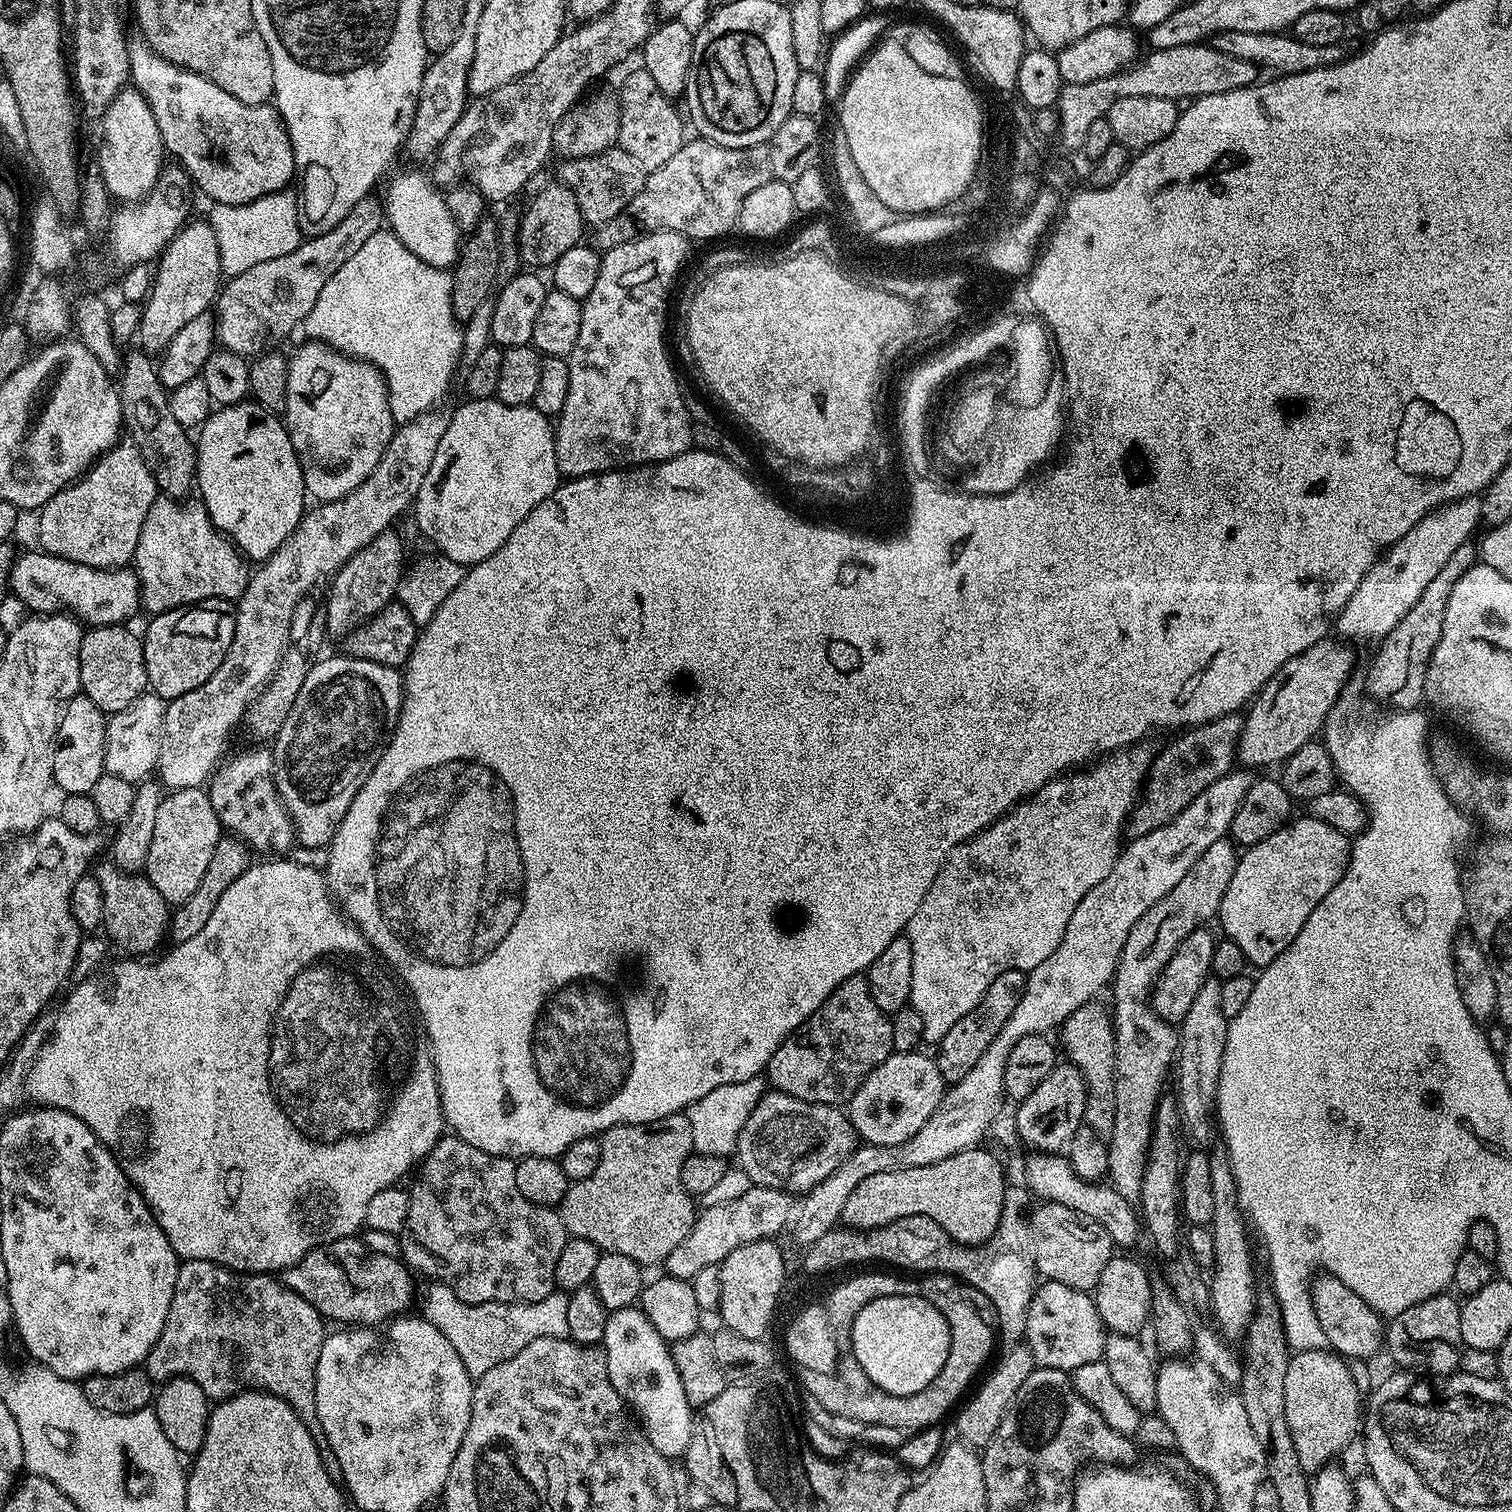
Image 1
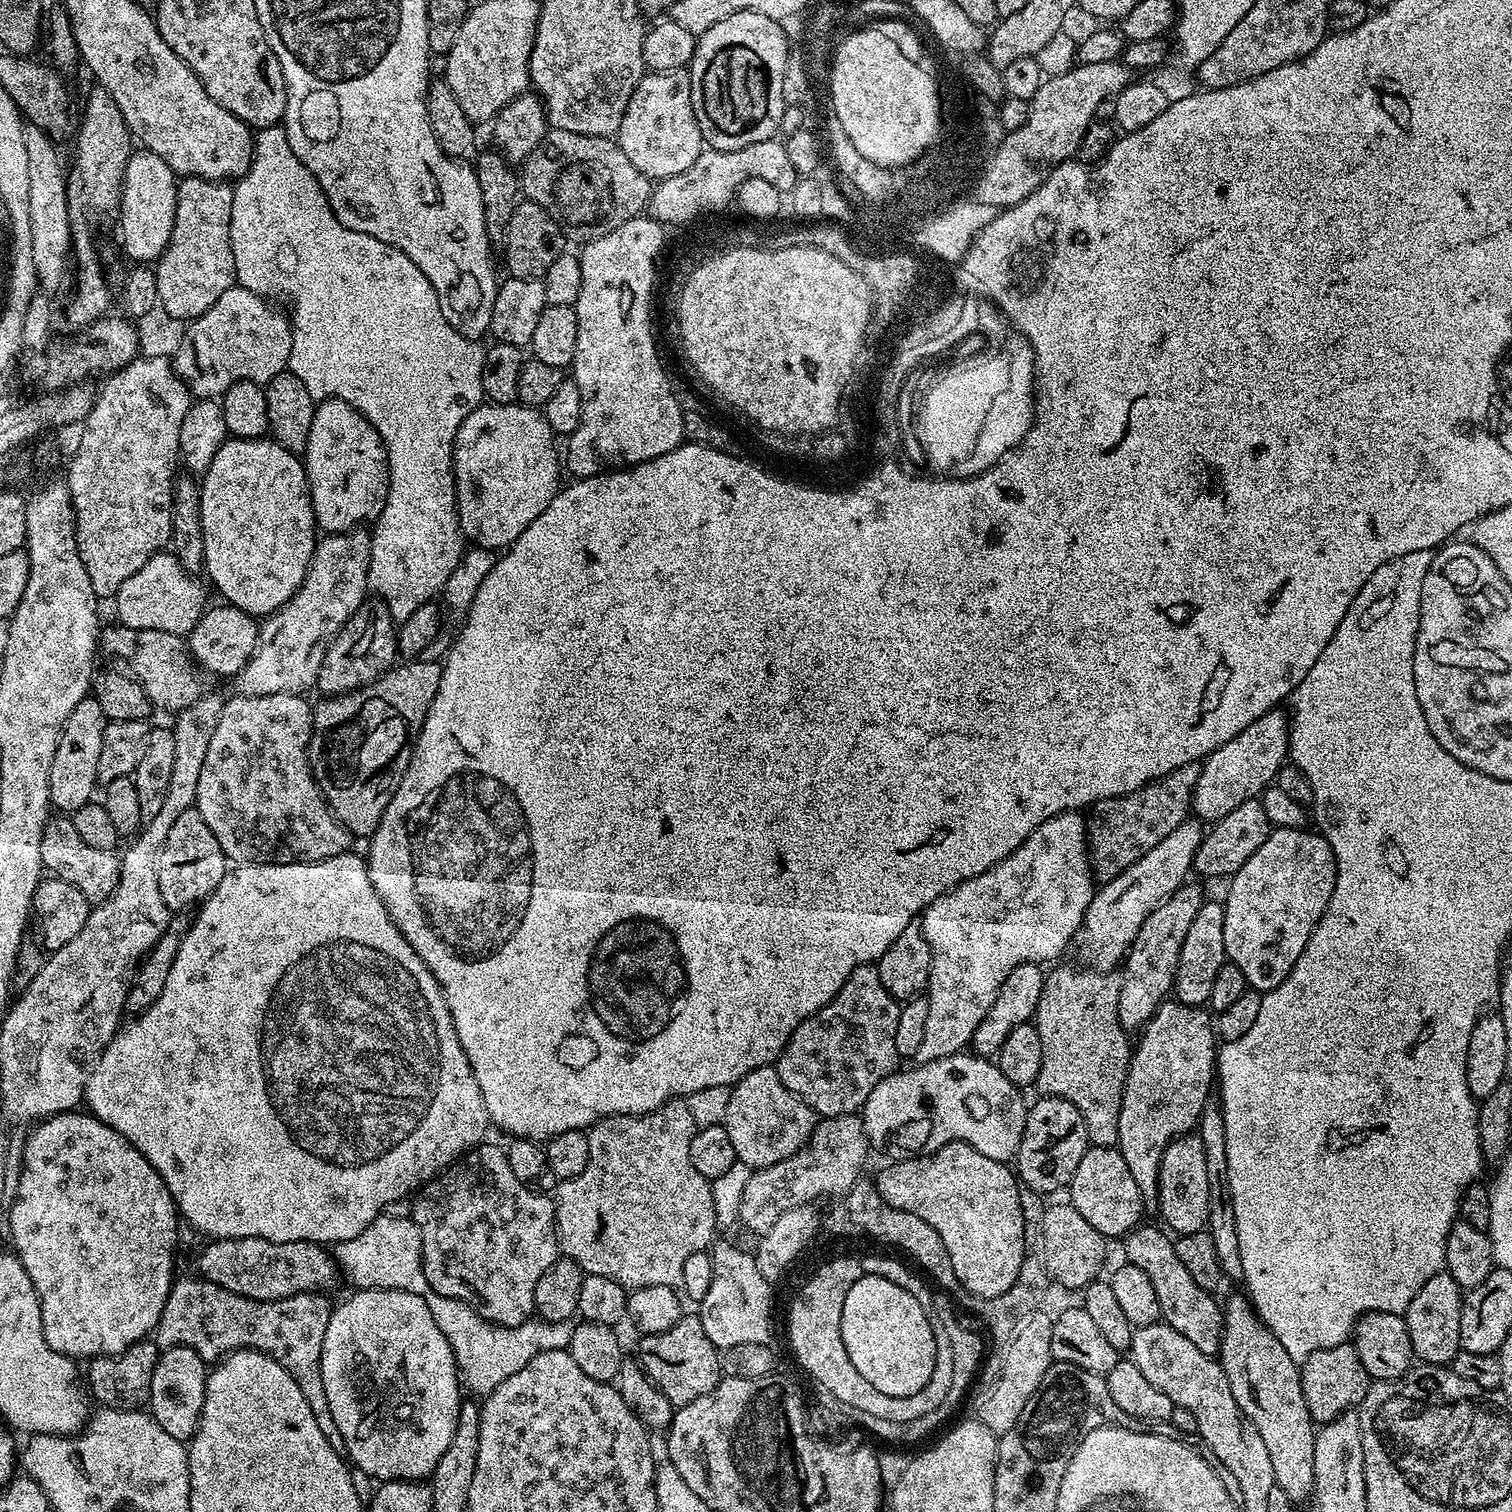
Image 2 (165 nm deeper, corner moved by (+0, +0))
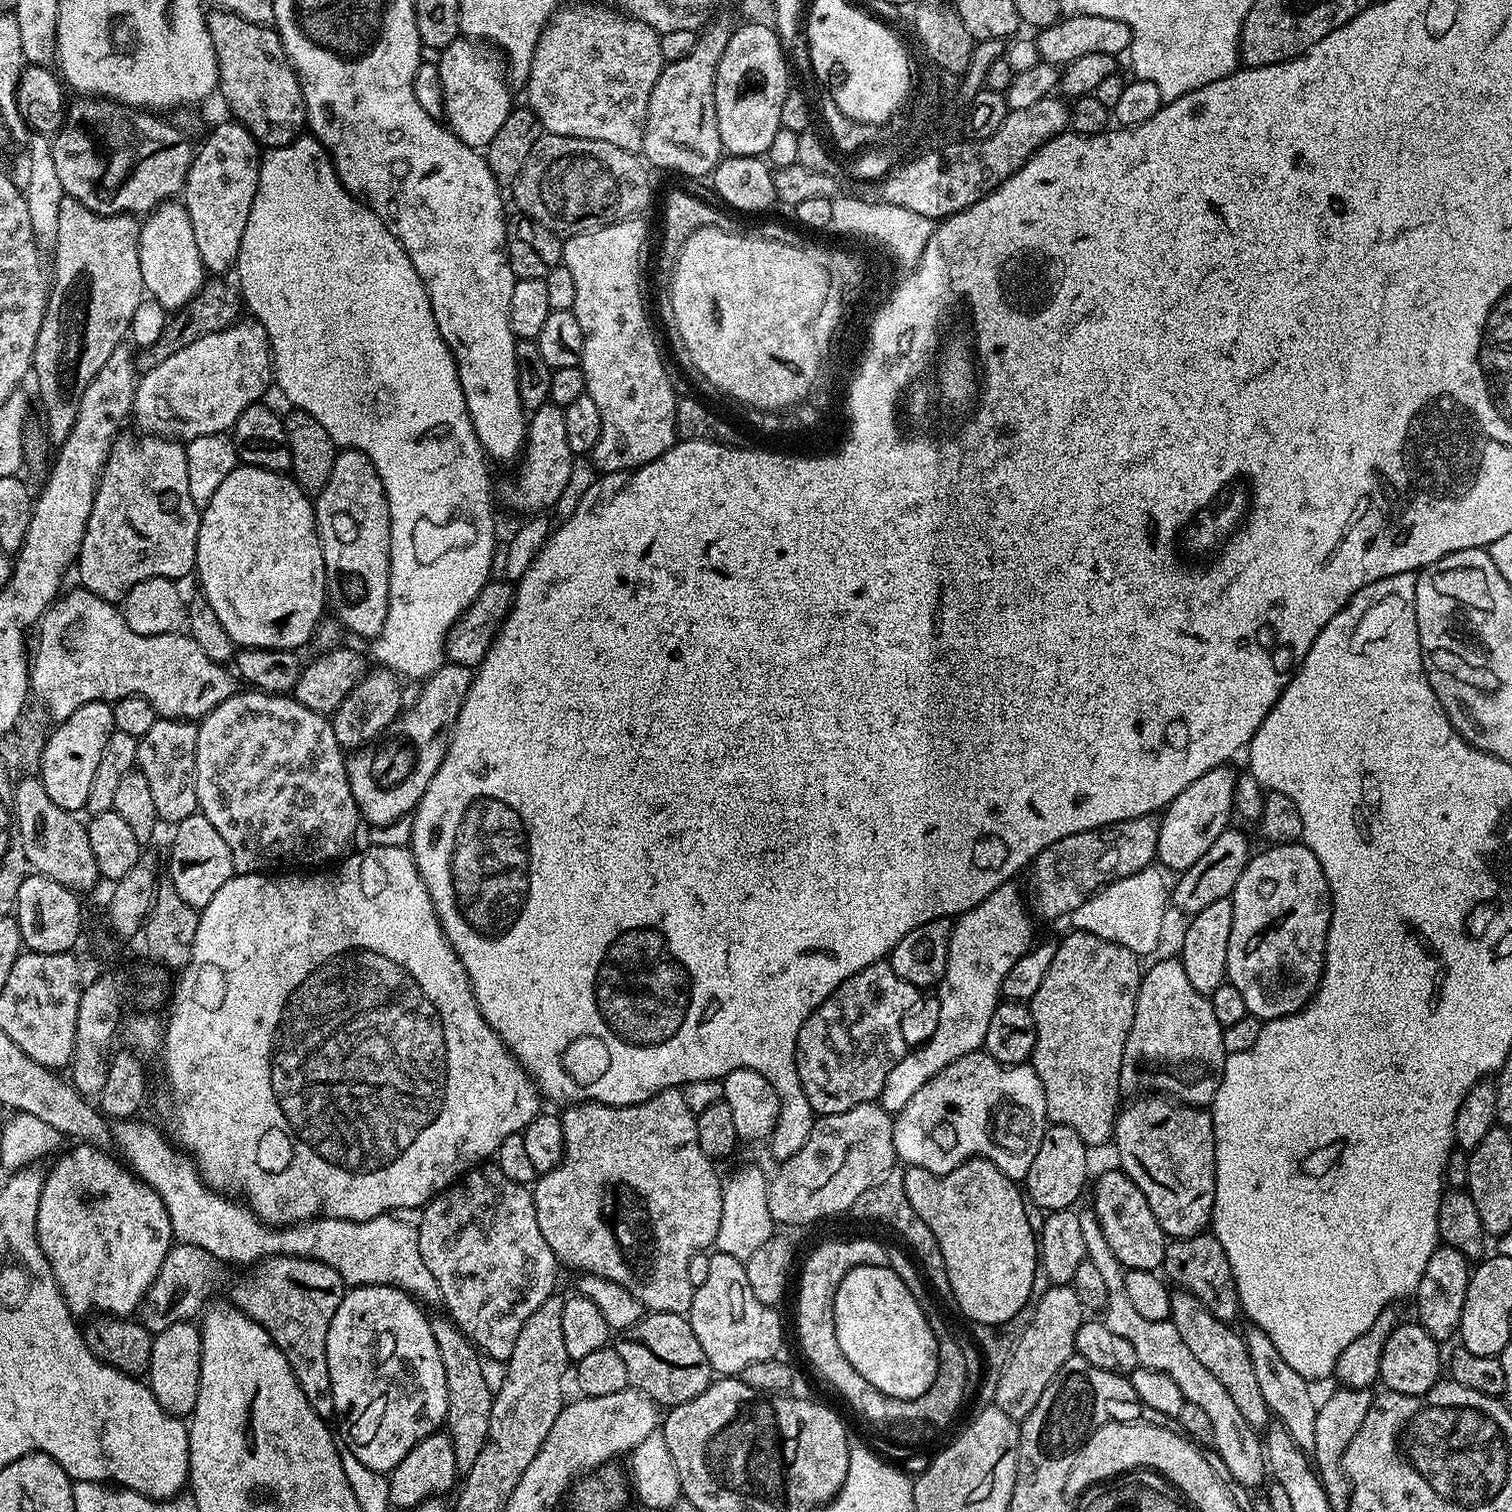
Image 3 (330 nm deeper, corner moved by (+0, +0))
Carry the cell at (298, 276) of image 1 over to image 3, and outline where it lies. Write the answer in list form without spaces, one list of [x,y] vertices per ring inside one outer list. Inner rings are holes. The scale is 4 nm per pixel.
[[[240,318],[226,329],[200,336],[177,353],[170,354],[160,365],[145,371],[139,377],[132,412],[141,433],[155,434],[160,438],[187,442],[202,438],[202,434],[228,432],[236,424],[238,414],[251,404],[263,401],[264,391],[273,383],[272,347],[263,326],[254,318]]]

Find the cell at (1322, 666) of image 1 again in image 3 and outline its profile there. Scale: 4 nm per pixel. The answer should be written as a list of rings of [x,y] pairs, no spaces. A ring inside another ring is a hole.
[[[1221,766],[1214,770],[1206,770],[1202,778],[1190,782],[1174,802],[1170,802],[1167,808],[1163,809],[1159,817],[1160,834],[1158,836],[1158,850],[1156,860],[1169,873],[1183,874],[1222,834],[1224,829],[1229,827],[1230,821],[1234,816],[1234,794],[1236,793],[1236,781],[1238,772],[1232,766]]]

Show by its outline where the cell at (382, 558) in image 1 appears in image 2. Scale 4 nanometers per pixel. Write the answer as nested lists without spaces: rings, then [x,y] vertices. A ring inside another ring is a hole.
[[[366,602],[363,604],[348,619],[346,626],[342,626],[342,630],[332,639],[332,643],[328,645],[326,654],[322,658],[320,677],[316,679],[315,691],[317,693],[324,692],[320,694],[323,694],[325,697],[343,696],[346,692],[353,692],[359,688],[365,688],[366,685],[373,684],[380,677],[393,671],[394,665],[398,660],[396,650],[397,631],[398,628],[392,619],[392,615],[383,604],[379,602]]]

